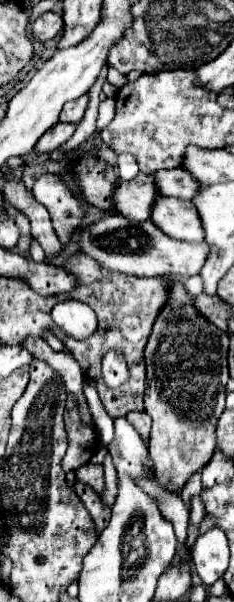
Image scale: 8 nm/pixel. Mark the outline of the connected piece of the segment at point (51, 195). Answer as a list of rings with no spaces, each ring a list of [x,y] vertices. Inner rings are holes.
[[[55,174],[41,176],[33,186],[33,195],[51,214],[53,228],[61,244],[67,244],[71,232],[79,228],[85,214],[85,202],[75,198]]]

